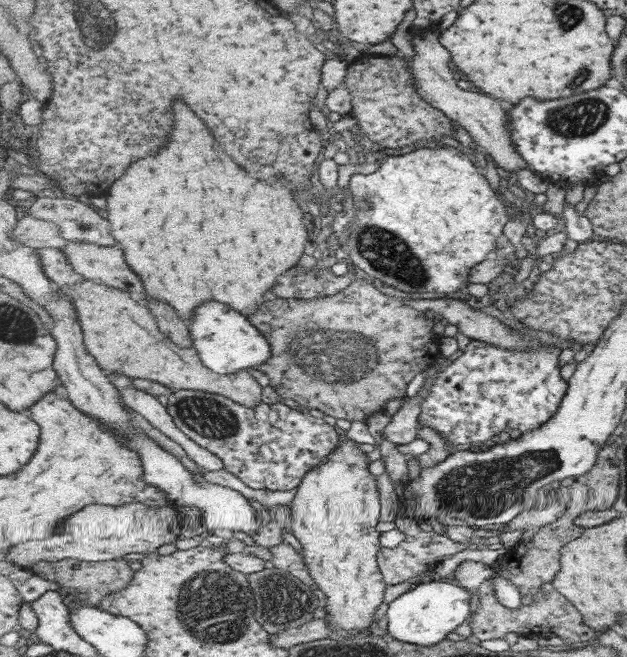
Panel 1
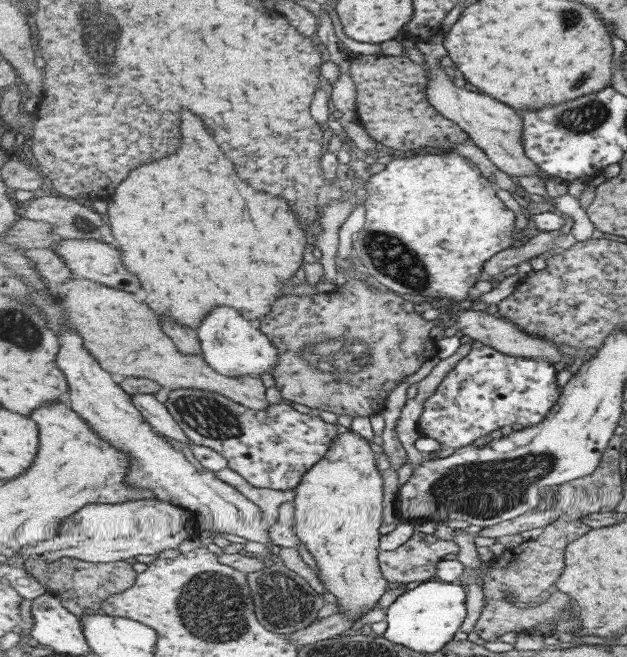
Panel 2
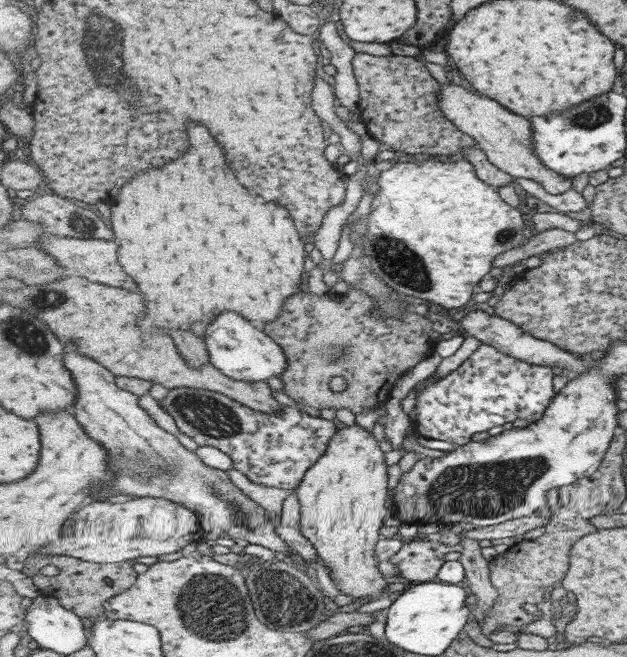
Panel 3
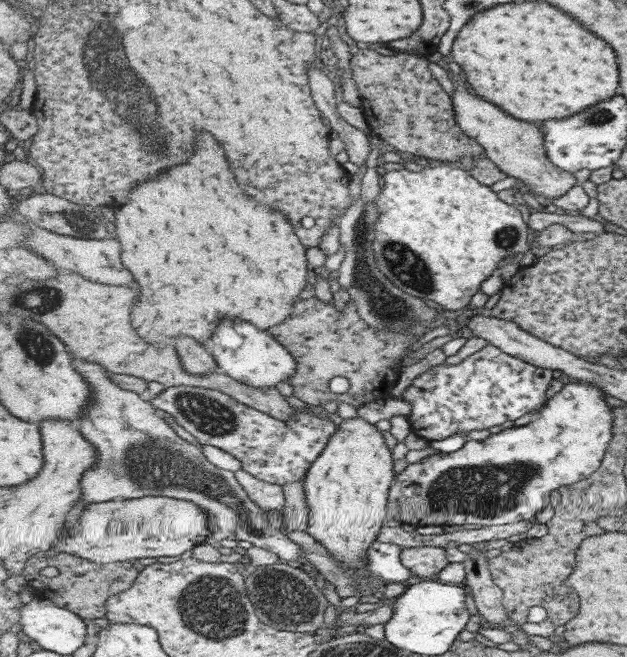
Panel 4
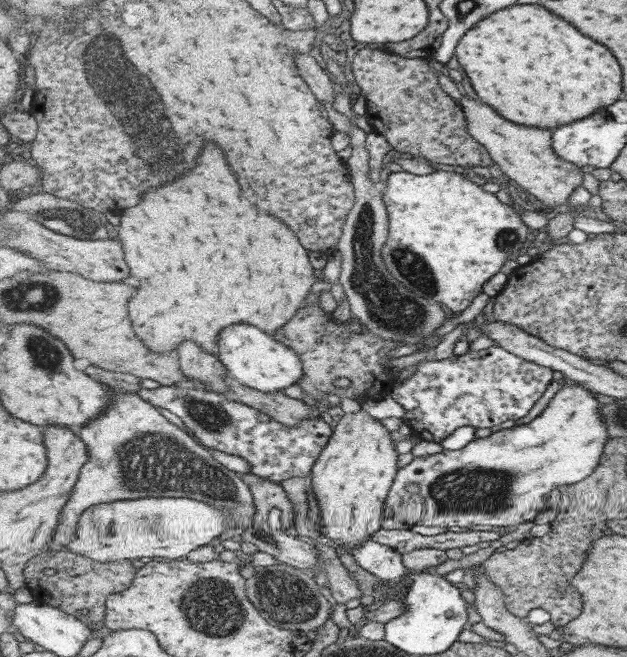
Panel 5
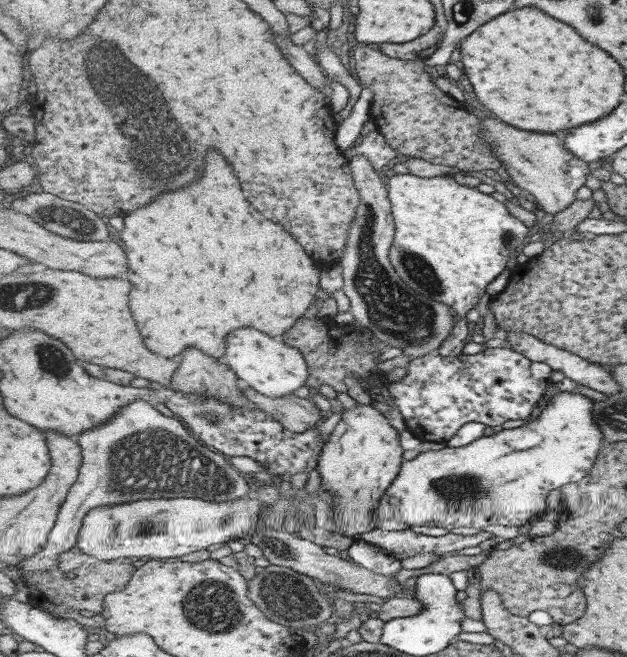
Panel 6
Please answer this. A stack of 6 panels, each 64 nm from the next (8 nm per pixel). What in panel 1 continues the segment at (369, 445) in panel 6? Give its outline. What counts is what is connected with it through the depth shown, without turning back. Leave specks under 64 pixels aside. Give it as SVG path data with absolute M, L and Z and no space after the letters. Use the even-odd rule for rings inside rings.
M342 437L340 445L335 448L335 451L329 456L329 458L327 458L323 464L311 469L311 471L305 475L303 482L296 488L297 492L295 500L293 500L290 505L292 518L291 532L297 538L298 543L302 546L303 559L305 559L305 563L307 563L307 567L309 567L309 571L311 571L311 575L313 575L313 579L316 581L315 587L319 589L320 594L325 594L323 607L327 612L326 616L327 619L329 619L329 623L331 623L331 627L335 629L332 636L337 639L351 639L348 637L351 636L351 634L357 636L359 635L358 632L360 630L373 628L376 622L373 619L373 616L375 616L377 608L383 604L385 590L388 588L384 576L381 574L381 568L379 568L379 564L377 564L379 550L383 547L381 533L377 532L377 524L382 520L382 500L381 497L379 497L379 481L375 479L376 476L371 474L371 470L369 470L368 454L365 454L365 452L363 452L363 450L357 445L357 442Z

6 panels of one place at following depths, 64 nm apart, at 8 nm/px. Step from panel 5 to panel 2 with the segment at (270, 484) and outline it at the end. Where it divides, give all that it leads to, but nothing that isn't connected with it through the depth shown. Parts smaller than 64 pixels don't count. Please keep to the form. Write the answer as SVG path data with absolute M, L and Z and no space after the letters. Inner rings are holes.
M227 467L225 470L215 471L215 476L238 488L249 500L258 504L270 519L276 519L282 504L296 499L296 489L273 490L273 488L259 488L253 486L239 472Z

